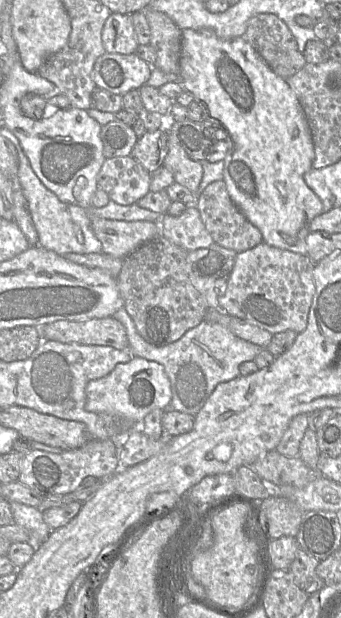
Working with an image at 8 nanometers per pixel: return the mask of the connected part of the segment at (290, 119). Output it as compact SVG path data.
M182 29L181 54L180 54L180 72L178 82L184 90L189 91L194 96L194 102L201 104L207 110L207 120L224 128L228 133L228 139L231 147L224 158L224 177L228 193L245 215L245 217L262 233L263 241L270 246L283 250L292 251L301 255L308 256L306 237L311 232L311 221L318 215L324 213L323 203L315 192L305 183L304 174L313 168L315 157L314 145L308 121L303 108L291 87L286 80L278 76L259 53L248 43L244 37L237 37L231 40L219 38L211 30Z

